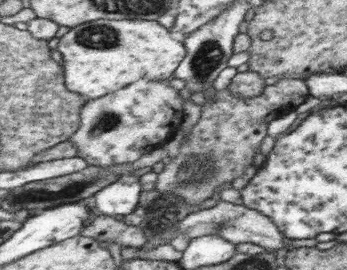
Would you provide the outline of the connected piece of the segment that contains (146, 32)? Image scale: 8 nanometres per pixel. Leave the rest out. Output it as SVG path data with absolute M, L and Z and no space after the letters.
M91 21L71 27L58 38L56 50L60 52L65 68L65 84L71 93L87 99L98 99L106 93L122 89L142 77L162 81L172 77L180 59L185 57L185 45L174 41L170 33L156 21Z

